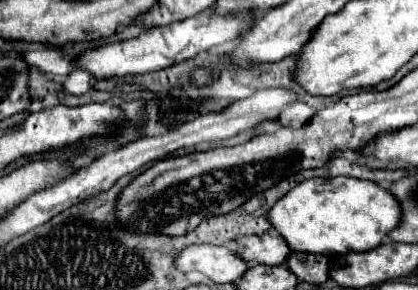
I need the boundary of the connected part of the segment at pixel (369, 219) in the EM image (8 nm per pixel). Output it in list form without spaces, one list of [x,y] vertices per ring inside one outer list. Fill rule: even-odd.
[[[311,178],[297,184],[269,212],[271,224],[295,252],[339,256],[347,252],[367,252],[401,224],[401,206],[391,190],[359,178]],[[347,250],[347,252],[323,252]]]

